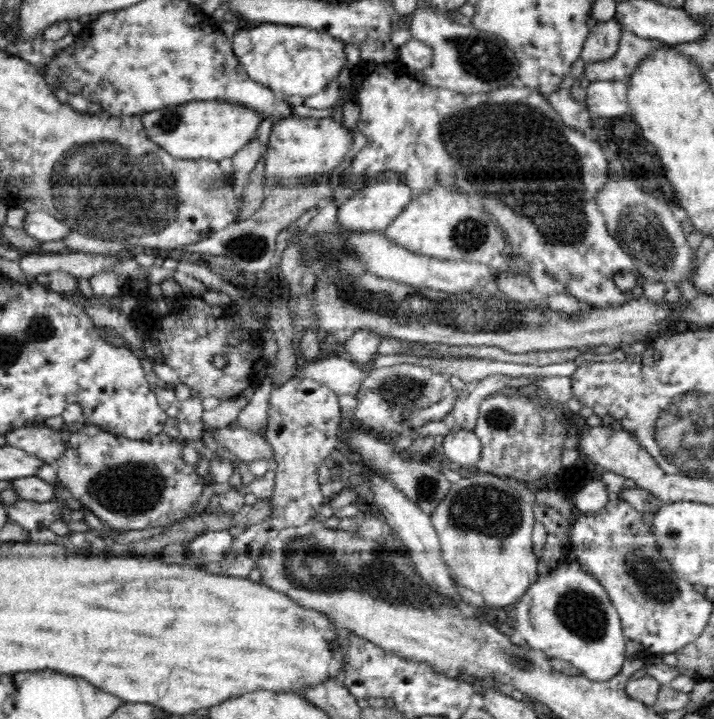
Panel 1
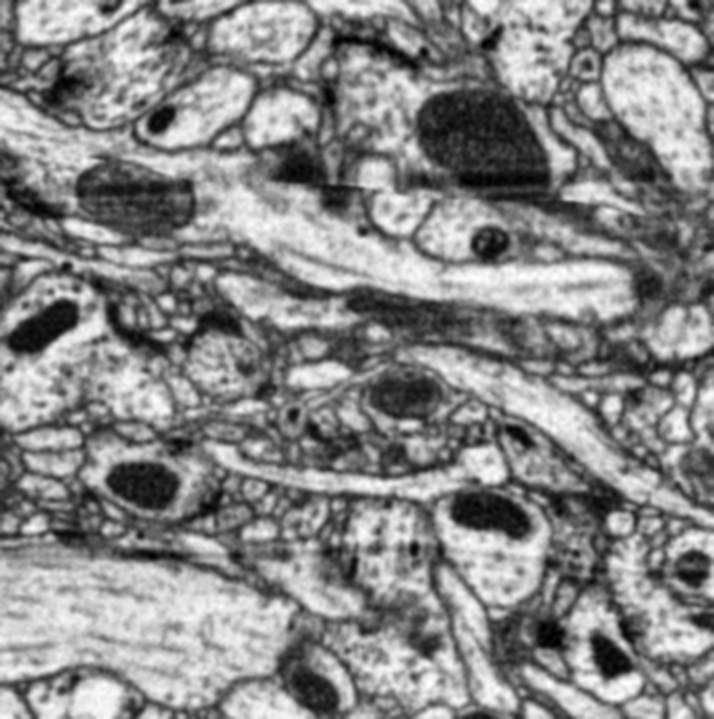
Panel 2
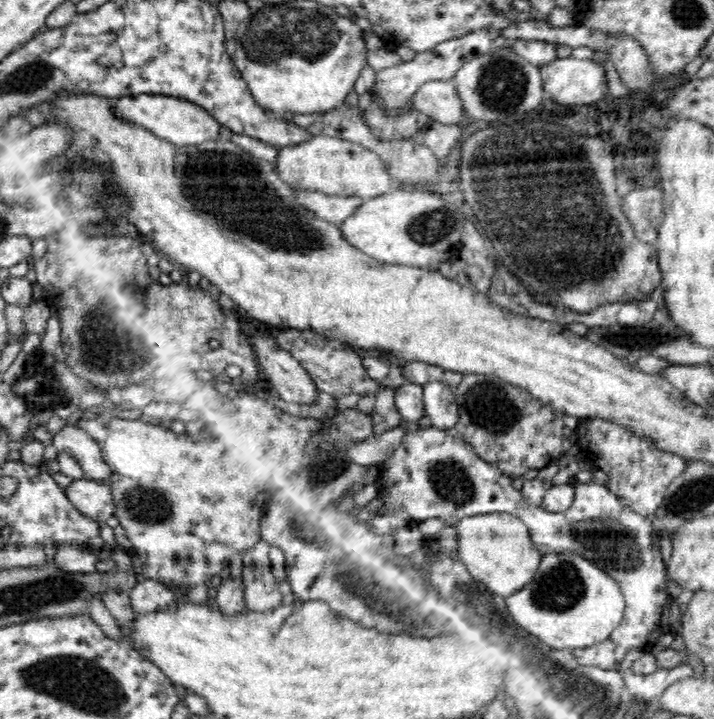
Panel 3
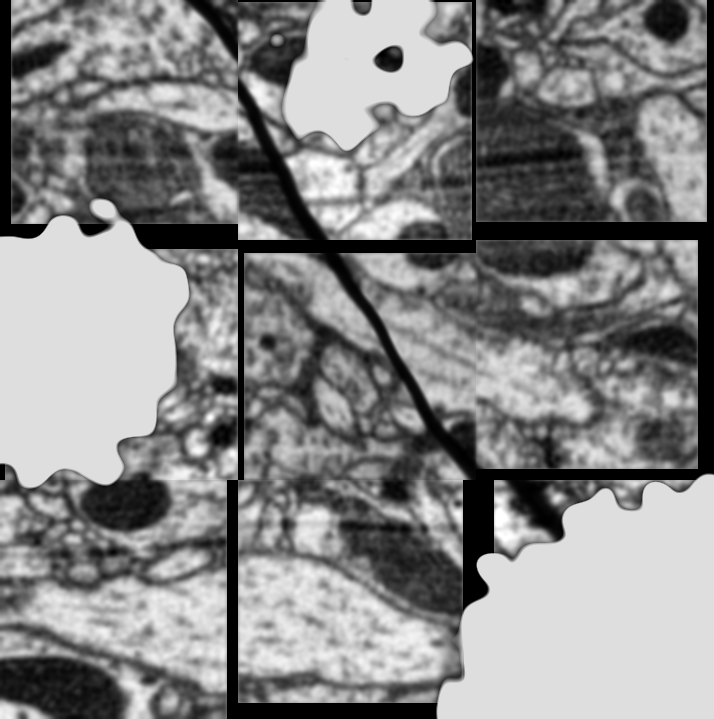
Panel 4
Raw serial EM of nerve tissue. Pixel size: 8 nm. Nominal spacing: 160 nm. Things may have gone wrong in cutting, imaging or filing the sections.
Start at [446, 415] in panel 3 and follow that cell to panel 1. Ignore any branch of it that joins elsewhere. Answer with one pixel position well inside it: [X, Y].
[464, 448]

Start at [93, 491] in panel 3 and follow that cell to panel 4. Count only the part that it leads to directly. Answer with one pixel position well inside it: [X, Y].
[55, 506]

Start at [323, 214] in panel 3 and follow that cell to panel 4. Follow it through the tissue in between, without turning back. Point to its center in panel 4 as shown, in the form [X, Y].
[335, 217]

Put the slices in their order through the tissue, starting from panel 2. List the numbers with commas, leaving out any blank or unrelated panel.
2, 1, 4, 3

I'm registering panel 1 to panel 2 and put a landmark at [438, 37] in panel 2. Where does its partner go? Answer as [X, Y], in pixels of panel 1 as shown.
[445, 42]

